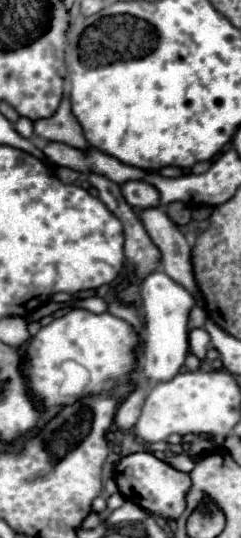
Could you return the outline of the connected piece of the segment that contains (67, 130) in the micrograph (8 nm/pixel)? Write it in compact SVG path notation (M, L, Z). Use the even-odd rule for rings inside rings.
M65 94L57 112L49 118L39 118L35 122L35 132L45 138L45 140L53 140L53 142L63 142L69 144L73 148L81 148L87 150L89 144L83 136L81 124L77 122L77 118L71 112L71 102L69 96Z

